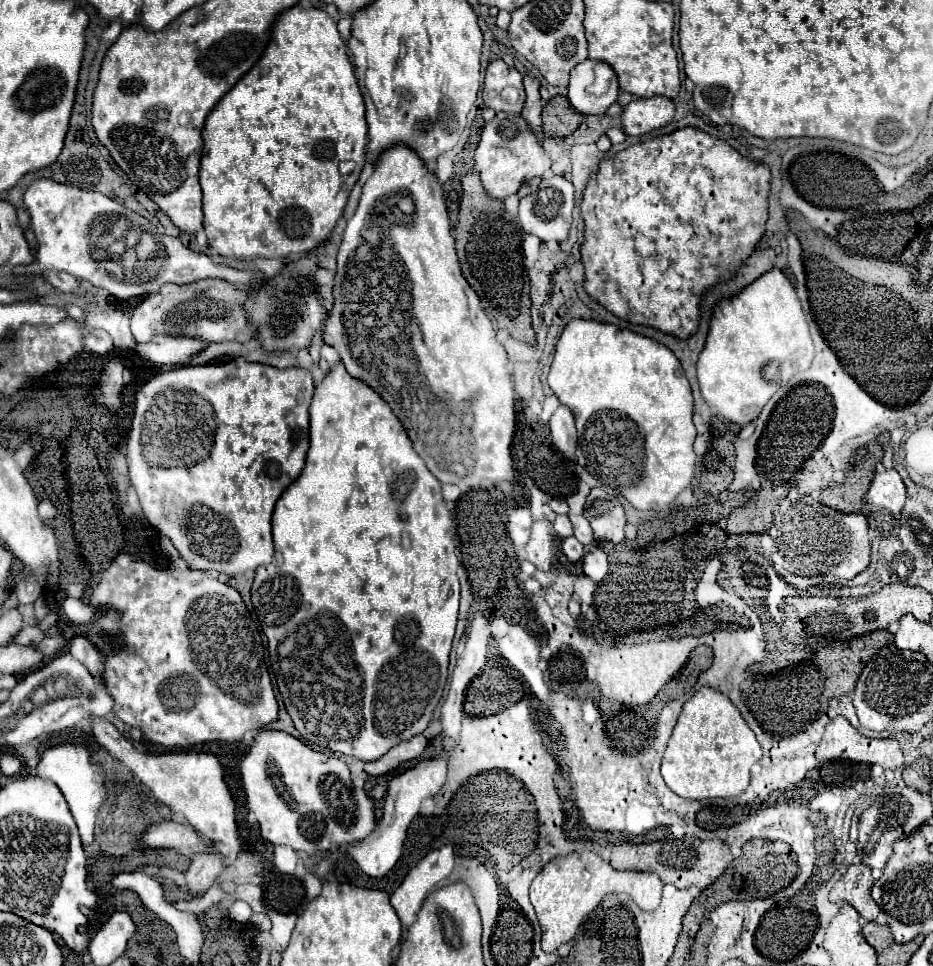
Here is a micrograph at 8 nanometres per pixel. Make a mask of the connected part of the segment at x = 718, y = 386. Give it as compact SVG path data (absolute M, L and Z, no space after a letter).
M770 269L740 295L720 301L714 309L706 347L698 359L700 391L720 417L748 425L790 377L810 367L812 357L814 345L796 289L780 269Z

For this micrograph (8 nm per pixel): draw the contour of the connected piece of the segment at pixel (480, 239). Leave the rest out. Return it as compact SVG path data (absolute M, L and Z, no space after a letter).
M476 173L462 177L462 203L454 237L462 273L482 299L486 313L514 339L534 343L534 331L530 325L530 285L522 263L522 237L518 221L504 209L502 201L488 197Z

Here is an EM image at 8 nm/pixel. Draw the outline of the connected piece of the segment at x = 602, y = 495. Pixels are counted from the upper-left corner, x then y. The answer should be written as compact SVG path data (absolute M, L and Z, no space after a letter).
M592 489L586 499L584 517L590 521L594 529L596 541L622 541L624 539L624 509L618 497L606 489Z

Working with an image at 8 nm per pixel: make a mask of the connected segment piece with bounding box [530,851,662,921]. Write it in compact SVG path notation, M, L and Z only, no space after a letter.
M592 851L572 853L568 857L556 857L540 871L540 875L536 875L536 879L530 885L530 903L534 905L534 911L536 907L538 909L574 907L574 917L580 917L580 921L590 911L594 911L600 905L600 901L610 893L628 893L642 911L654 911L660 905L662 897L662 881L656 873L616 871L610 867L610 863L604 863Z

